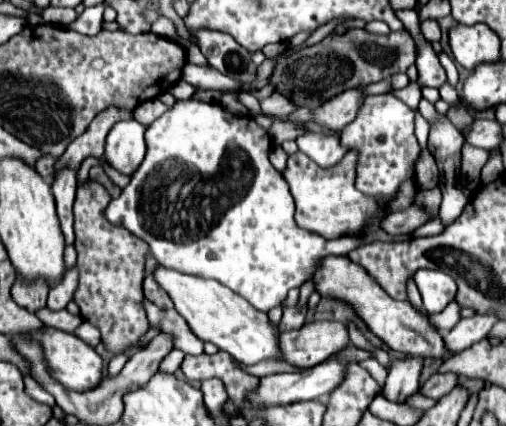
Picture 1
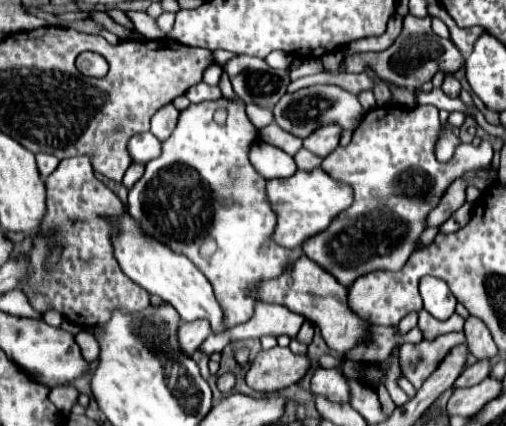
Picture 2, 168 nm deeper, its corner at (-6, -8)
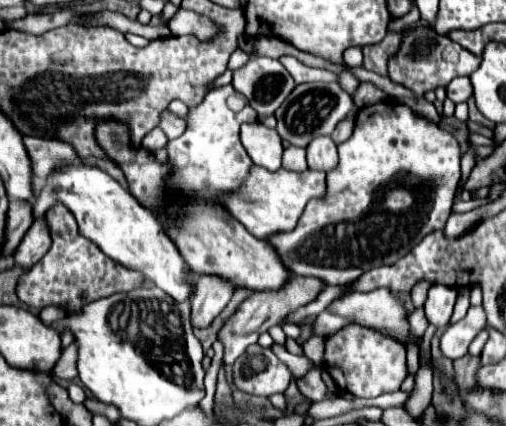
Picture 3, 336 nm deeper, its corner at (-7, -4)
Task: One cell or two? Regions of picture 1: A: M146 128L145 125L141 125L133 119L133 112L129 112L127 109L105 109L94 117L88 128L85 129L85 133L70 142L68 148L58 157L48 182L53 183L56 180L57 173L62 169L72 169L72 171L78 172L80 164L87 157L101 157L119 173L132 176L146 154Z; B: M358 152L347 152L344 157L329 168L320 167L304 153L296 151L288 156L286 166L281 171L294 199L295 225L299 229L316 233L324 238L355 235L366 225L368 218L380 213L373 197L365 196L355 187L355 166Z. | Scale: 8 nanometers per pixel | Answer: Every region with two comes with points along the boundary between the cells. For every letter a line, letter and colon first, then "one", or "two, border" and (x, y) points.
A: two, border (132, 119), (120, 119), (111, 127), (105, 138), (104, 153), (101, 157)
B: one

